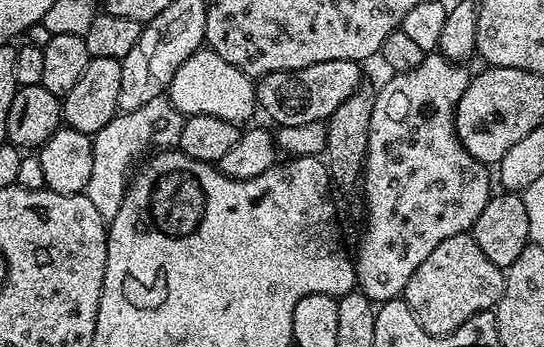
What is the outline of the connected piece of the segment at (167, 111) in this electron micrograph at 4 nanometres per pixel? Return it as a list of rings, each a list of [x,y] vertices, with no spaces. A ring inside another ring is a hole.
[[[164,95],[149,99],[149,103],[145,103],[145,107],[137,107],[137,111],[120,112],[113,119],[109,119],[109,123],[101,127],[101,131],[94,133],[91,143],[93,175],[85,190],[85,195],[93,203],[93,207],[99,205],[99,181],[119,181],[119,173],[130,174],[144,155],[152,151],[176,148],[184,120],[184,114],[175,110],[170,96]]]

